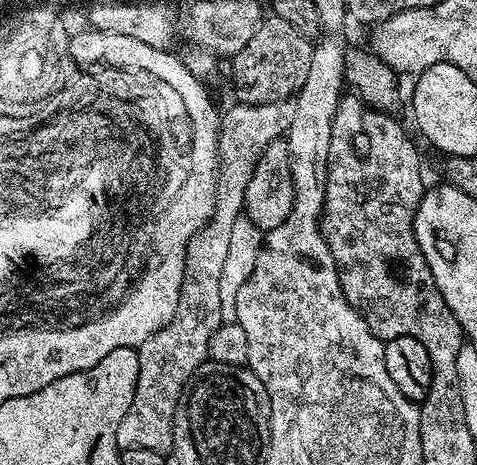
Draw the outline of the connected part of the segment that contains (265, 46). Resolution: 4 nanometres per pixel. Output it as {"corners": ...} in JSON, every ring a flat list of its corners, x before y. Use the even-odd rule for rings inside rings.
{"corners":[[276,16,262,17,255,36,242,50,233,55,233,94,238,103,269,104,292,99,303,88,307,72,311,72,314,43,287,20]]}

